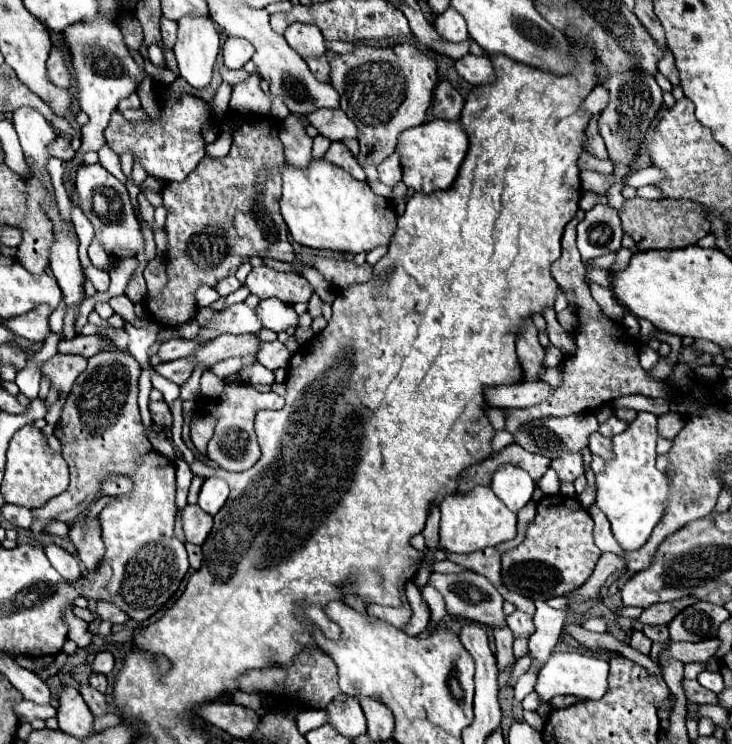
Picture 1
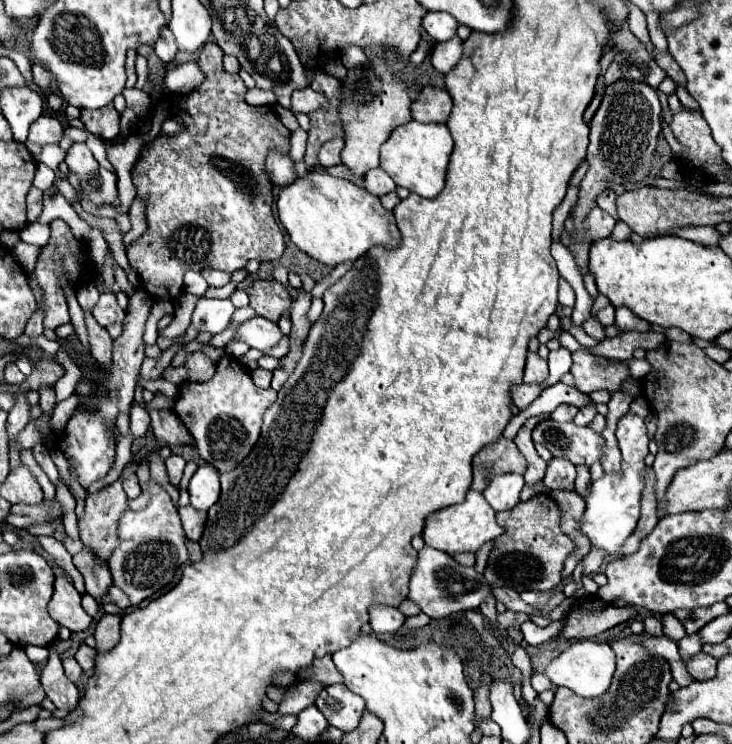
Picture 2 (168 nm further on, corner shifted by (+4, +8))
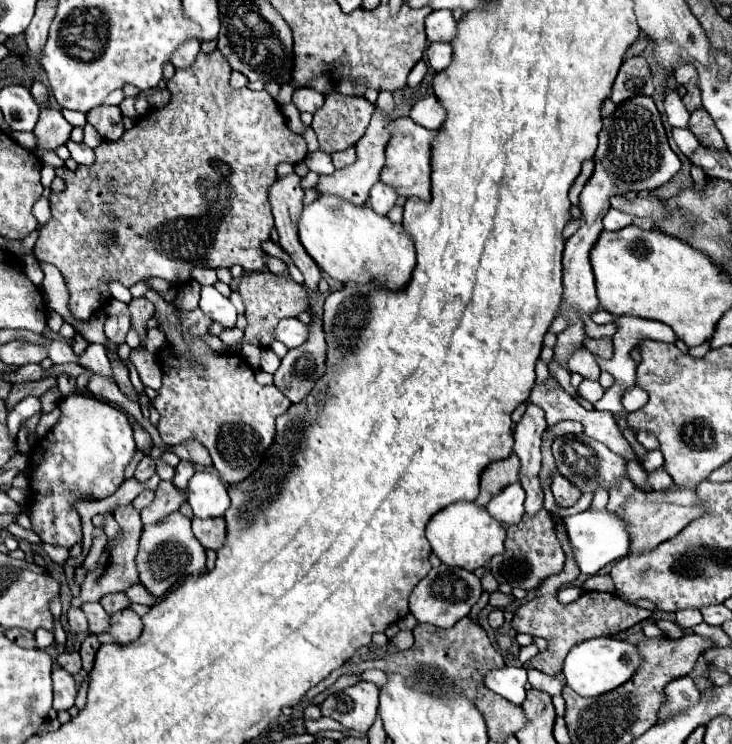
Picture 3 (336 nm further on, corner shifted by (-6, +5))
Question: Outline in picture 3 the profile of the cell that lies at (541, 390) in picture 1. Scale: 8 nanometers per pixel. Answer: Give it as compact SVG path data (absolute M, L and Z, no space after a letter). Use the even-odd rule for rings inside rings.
M529 403L525 415L515 427L515 447L513 453L521 459L521 485L527 489L525 511L537 513L543 507L543 489L539 485L539 467L541 467L541 433L547 429L545 413L539 405Z

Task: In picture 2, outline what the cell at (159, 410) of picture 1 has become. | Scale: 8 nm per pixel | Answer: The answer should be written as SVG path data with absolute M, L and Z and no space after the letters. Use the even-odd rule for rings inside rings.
M149 410L149 414L151 414L151 430L159 444L167 446L191 444L191 434L171 410Z

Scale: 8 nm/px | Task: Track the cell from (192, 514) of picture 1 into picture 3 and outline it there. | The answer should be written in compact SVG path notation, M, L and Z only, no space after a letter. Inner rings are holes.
M193 517L193 533L205 549L215 549L217 551L223 545L225 519L223 517L215 517L215 519Z

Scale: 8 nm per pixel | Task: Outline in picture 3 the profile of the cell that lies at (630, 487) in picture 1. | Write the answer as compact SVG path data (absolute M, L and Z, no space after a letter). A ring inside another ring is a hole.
M587 509L577 515L565 517L565 527L571 539L571 545L575 549L575 559L583 575L591 577L597 575L605 565L611 561L617 561L625 555L629 555L631 537L627 531L627 521L615 513L609 513L607 509Z

